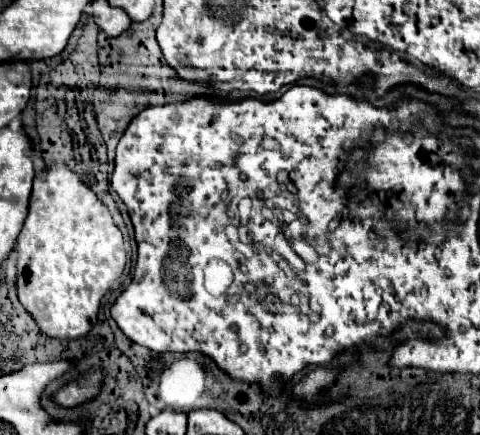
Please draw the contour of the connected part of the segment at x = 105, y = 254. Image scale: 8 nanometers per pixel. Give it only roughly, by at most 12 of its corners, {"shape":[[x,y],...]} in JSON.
{"shape":[[67,166],[35,174],[17,296],[81,338],[125,268],[109,208]]}

